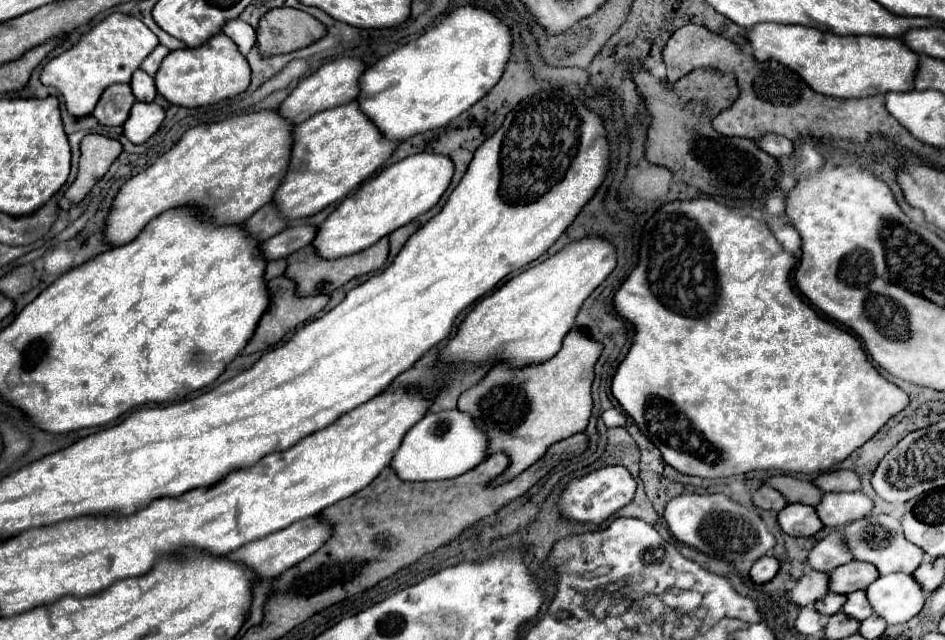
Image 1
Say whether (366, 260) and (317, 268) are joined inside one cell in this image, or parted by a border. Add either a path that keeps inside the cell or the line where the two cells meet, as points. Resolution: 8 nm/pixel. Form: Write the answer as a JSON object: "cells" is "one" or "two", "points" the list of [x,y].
{"cells":"one","points":[[341,265]]}

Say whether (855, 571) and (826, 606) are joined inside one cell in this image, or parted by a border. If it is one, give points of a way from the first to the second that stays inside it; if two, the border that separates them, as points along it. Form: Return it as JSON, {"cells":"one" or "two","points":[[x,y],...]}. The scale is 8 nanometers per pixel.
{"cells":"two","points":[[830,592],[840,593],[847,596]]}

